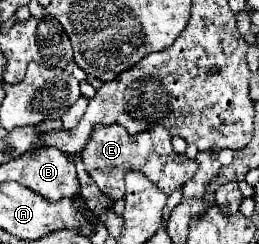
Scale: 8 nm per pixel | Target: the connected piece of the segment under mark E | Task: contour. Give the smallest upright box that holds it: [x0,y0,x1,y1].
[81,125,197,201]

